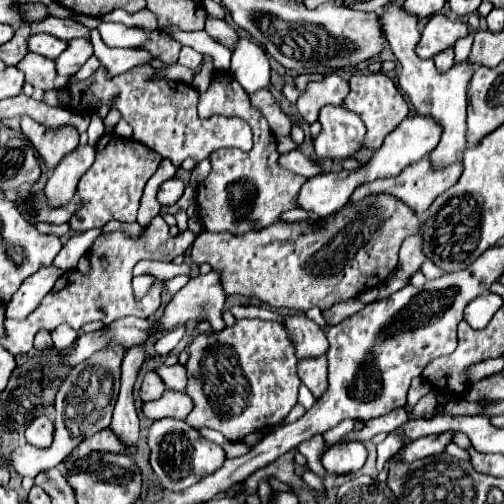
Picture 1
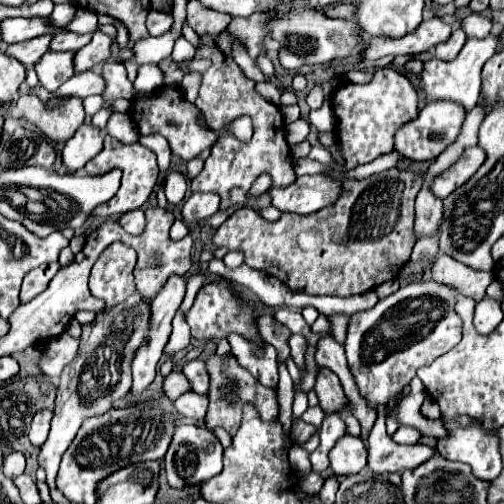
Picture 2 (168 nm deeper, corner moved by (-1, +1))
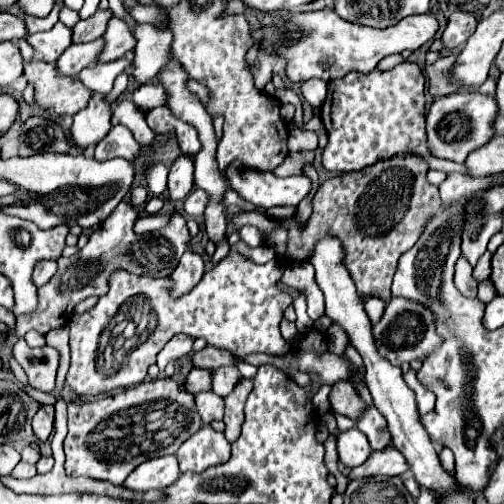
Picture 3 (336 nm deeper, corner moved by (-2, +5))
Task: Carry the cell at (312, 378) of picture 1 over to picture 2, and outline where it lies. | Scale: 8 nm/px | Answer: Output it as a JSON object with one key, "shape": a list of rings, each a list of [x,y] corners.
{"shape":[[[320,369],[314,391],[318,393],[320,407],[326,413],[338,413],[338,409],[342,409],[342,405],[348,403],[346,395],[342,391],[342,385],[338,381],[338,375],[330,373],[330,369]]]}

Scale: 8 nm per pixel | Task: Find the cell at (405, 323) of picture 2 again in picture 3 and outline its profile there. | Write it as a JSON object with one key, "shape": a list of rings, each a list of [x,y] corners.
{"shape":[[[391,297],[385,305],[385,311],[377,323],[373,323],[373,339],[381,357],[385,357],[391,365],[411,363],[413,359],[425,361],[441,343],[443,337],[437,333],[437,317],[431,309],[423,307],[417,301],[405,297]]]}

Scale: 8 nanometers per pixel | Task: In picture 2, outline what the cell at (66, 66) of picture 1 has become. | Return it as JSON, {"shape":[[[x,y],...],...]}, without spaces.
{"shape":[[[96,31],[92,41],[86,47],[82,47],[74,57],[76,73],[82,73],[82,71],[88,71],[88,69],[92,69],[100,63],[106,63],[112,57],[112,53],[110,53],[112,43],[114,43],[114,39],[110,35],[104,35],[102,31]]]}

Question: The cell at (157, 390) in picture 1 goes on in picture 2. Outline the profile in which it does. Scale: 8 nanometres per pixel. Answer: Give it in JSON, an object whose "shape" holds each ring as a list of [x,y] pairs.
{"shape":[[[172,371],[166,379],[164,379],[164,391],[166,395],[174,401],[178,399],[182,393],[190,391],[190,381],[186,381],[186,375],[182,371]]]}

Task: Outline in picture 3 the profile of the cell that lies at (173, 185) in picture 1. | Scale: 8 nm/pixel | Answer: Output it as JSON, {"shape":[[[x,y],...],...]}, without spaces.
{"shape":[[[181,155],[173,161],[171,171],[169,171],[169,181],[167,181],[169,197],[171,201],[185,199],[189,191],[193,189],[193,161],[187,155]]]}

